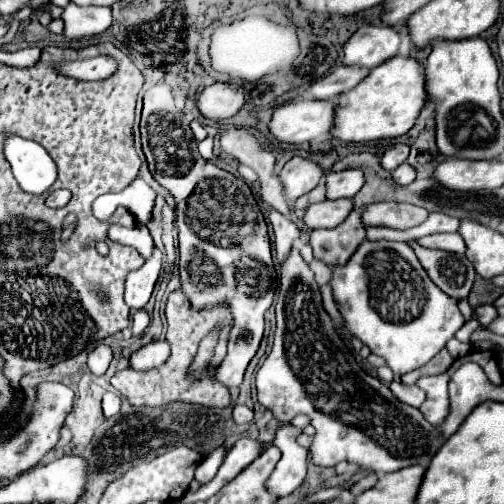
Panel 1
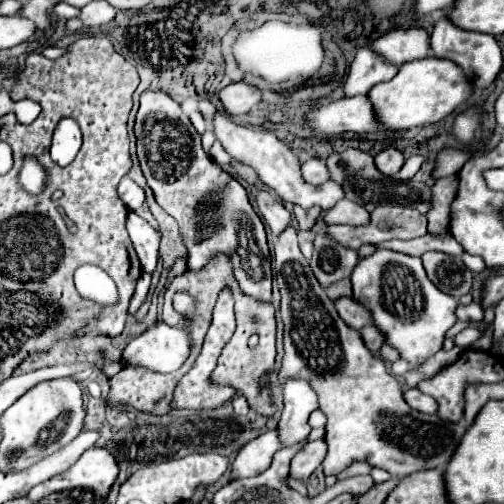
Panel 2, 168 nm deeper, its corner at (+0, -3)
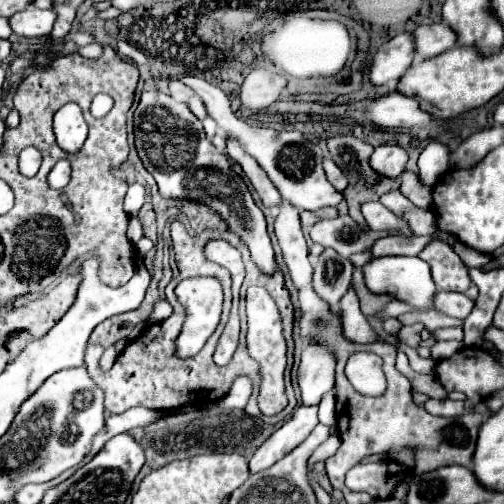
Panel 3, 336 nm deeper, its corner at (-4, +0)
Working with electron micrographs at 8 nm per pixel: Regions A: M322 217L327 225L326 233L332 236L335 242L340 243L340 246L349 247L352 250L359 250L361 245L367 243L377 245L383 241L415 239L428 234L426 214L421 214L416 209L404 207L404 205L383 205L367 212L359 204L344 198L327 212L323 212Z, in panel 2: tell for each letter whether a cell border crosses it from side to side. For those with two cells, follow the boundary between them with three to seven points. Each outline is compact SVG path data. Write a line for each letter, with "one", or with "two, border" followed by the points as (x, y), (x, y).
A: two, border (370, 212), (366, 223), (359, 225), (330, 224), (326, 227)

